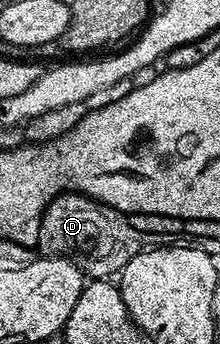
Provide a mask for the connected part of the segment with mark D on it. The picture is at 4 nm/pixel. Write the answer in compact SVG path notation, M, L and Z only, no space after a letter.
M64 192L55 196L46 206L38 226L35 247L45 256L76 257L83 271L92 278L115 277L138 254L149 248L179 248L193 243L193 237L185 230L180 233L143 233L131 225L129 217L79 192Z

